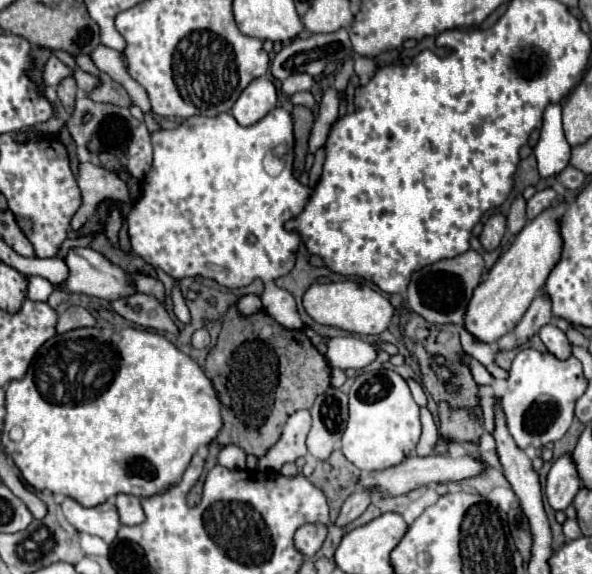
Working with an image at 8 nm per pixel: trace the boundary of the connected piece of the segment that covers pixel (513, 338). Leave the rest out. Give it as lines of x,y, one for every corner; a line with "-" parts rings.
541,291
541,293
533,299
533,303
529,305
529,309
527,309
527,313
523,315
523,319
519,321
519,325
517,325
511,333
503,335
503,337
497,341
495,347
497,347
497,349
513,349
513,347
525,343
527,339
531,339
531,335
535,335
543,325
547,325
547,323
551,323
551,321
553,321
551,297
549,297
545,291

